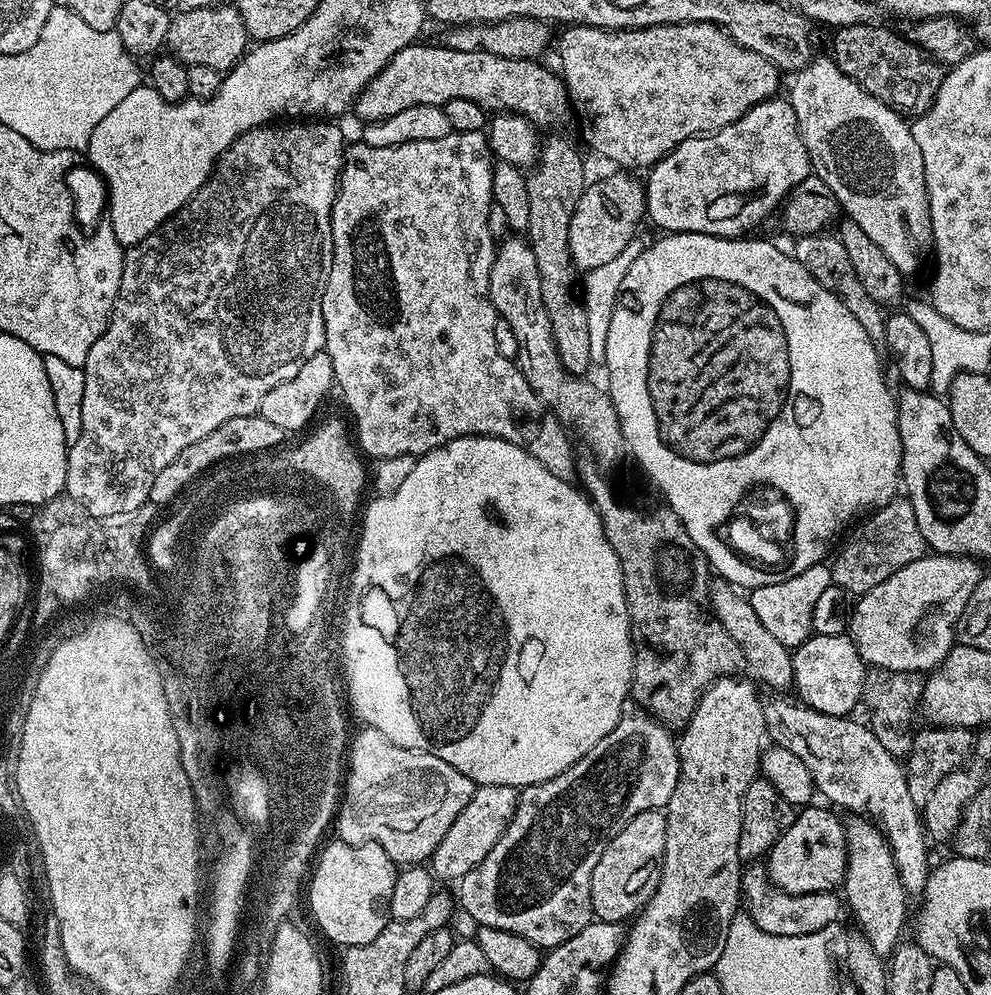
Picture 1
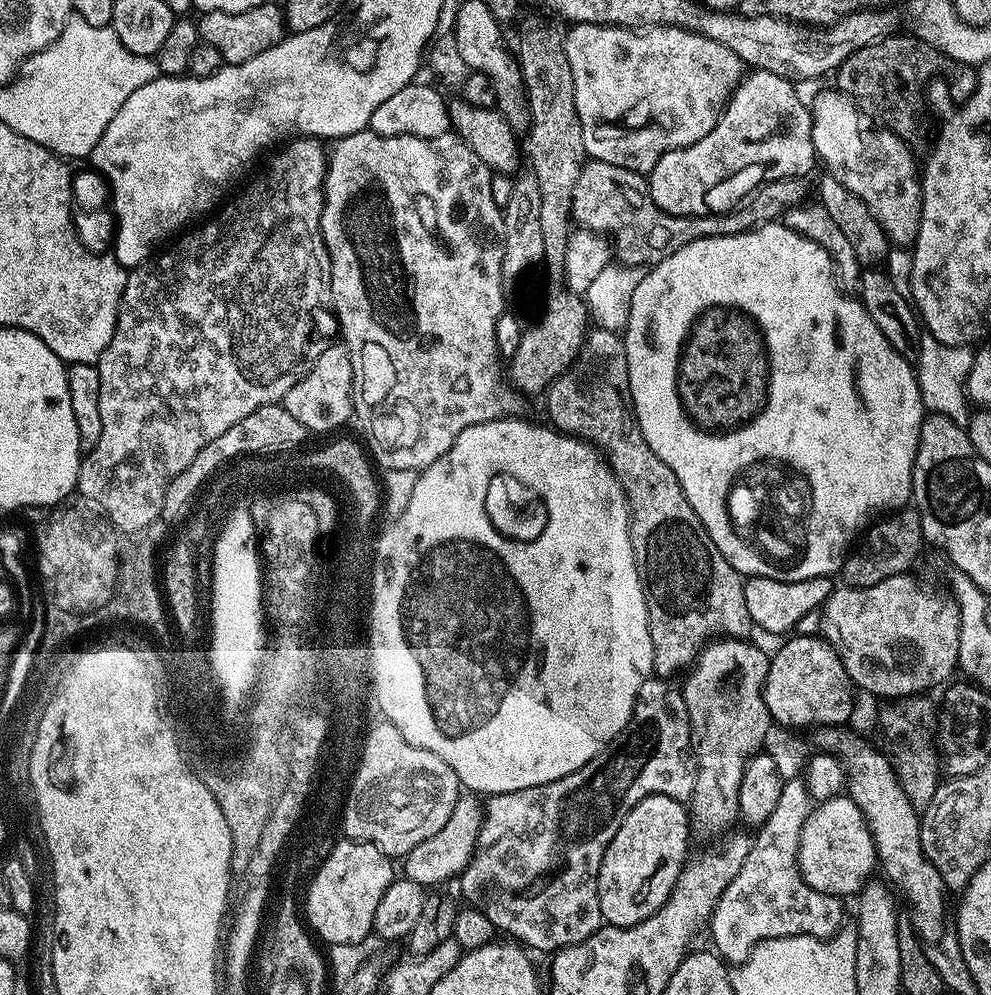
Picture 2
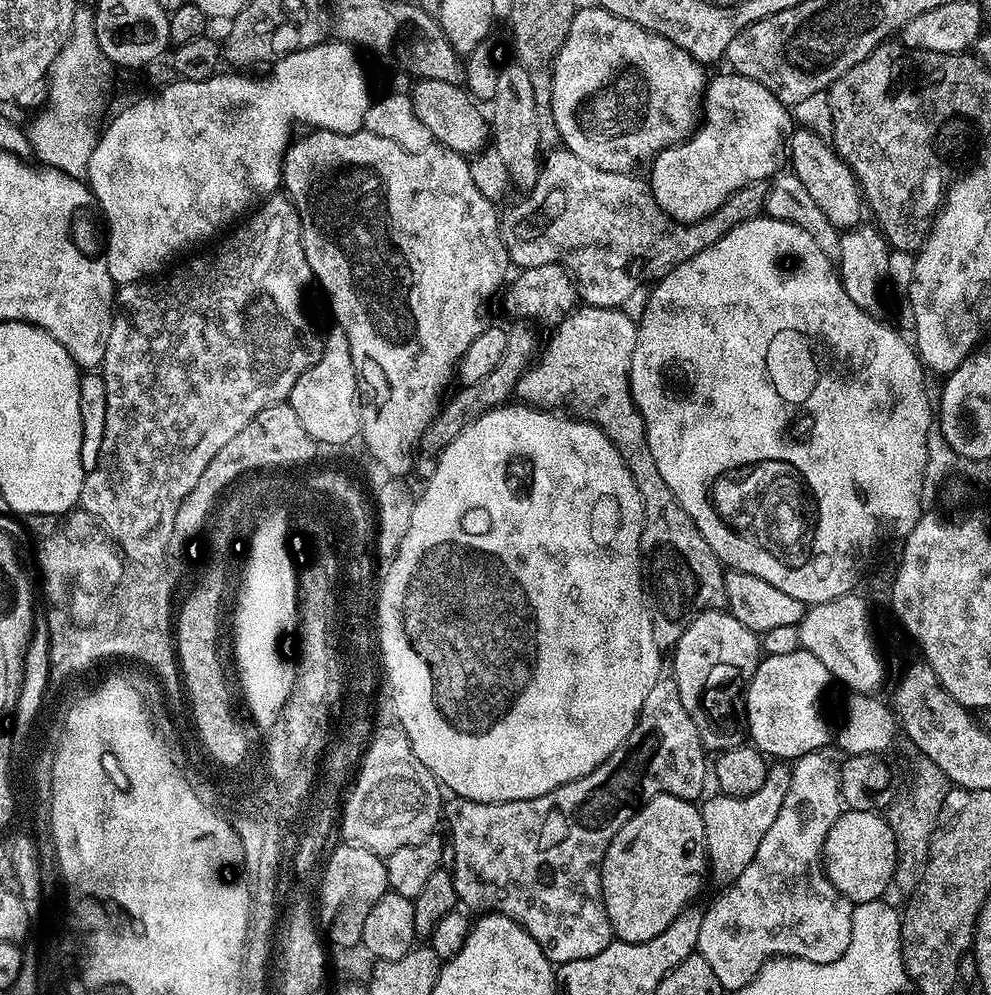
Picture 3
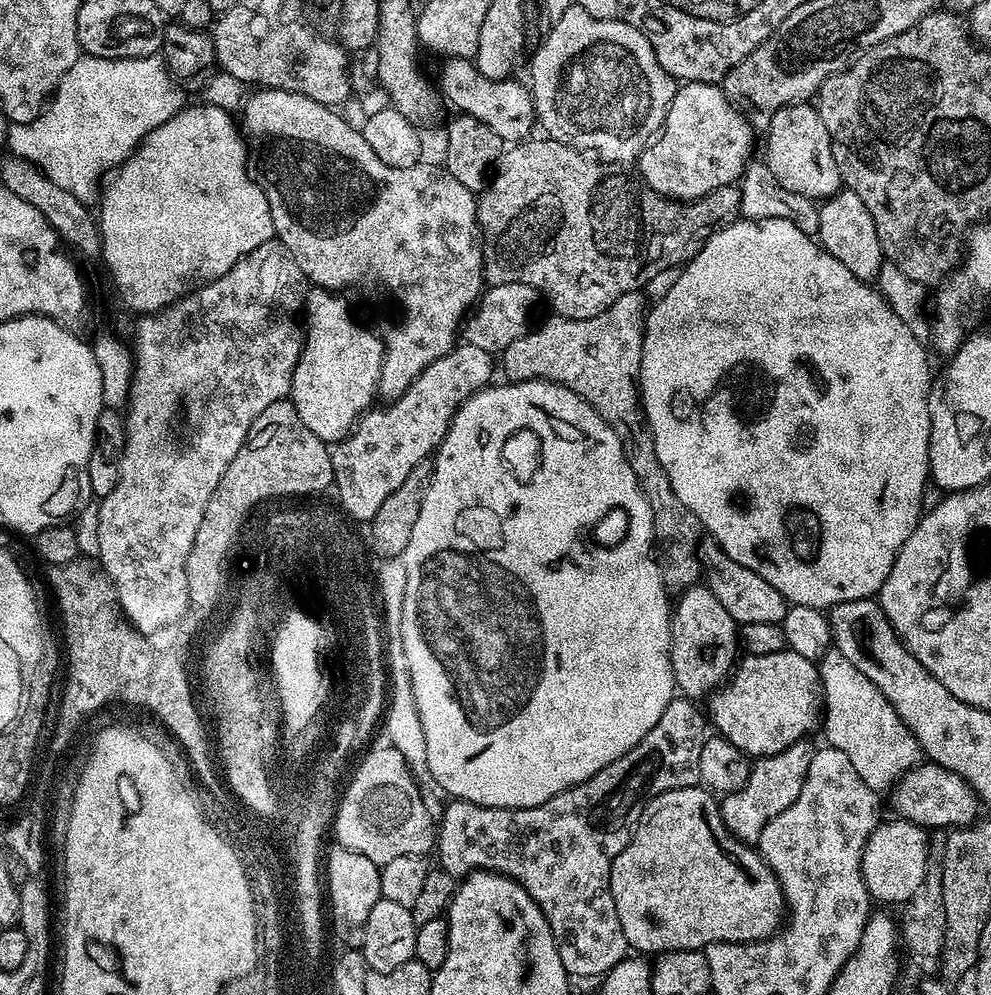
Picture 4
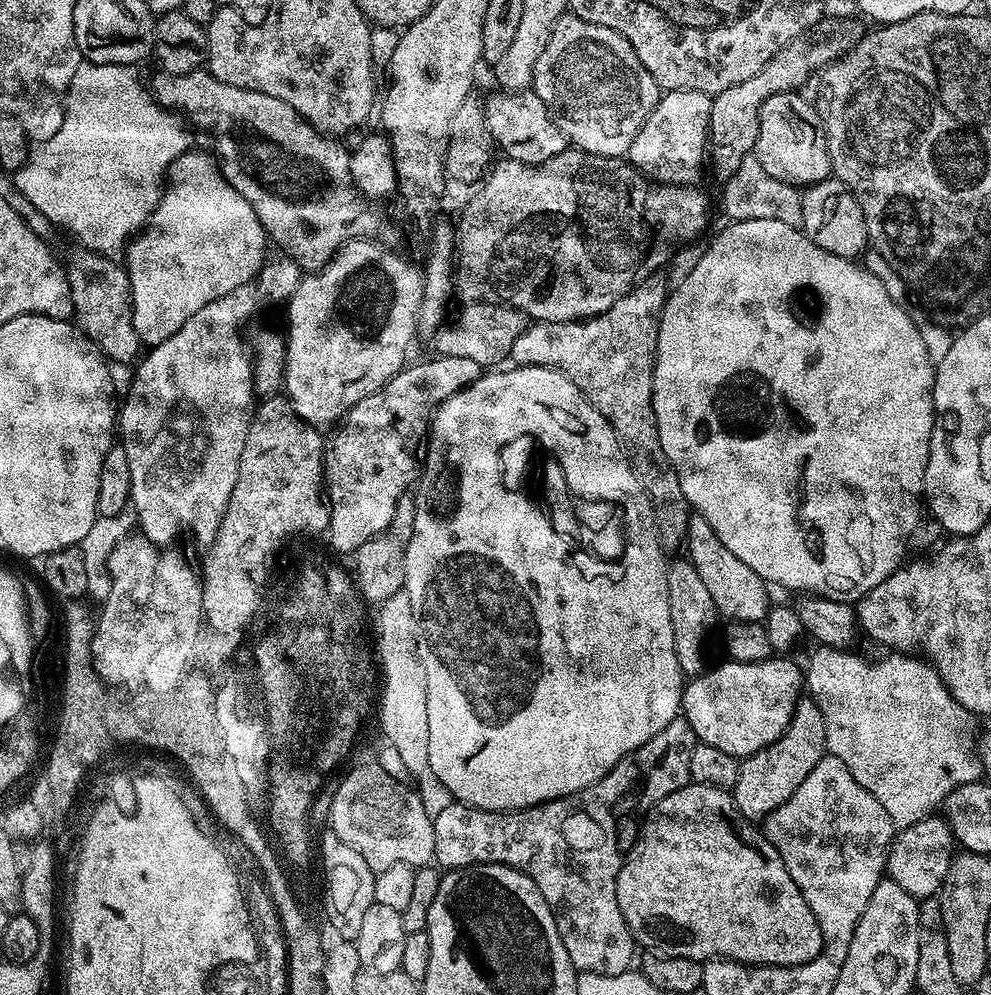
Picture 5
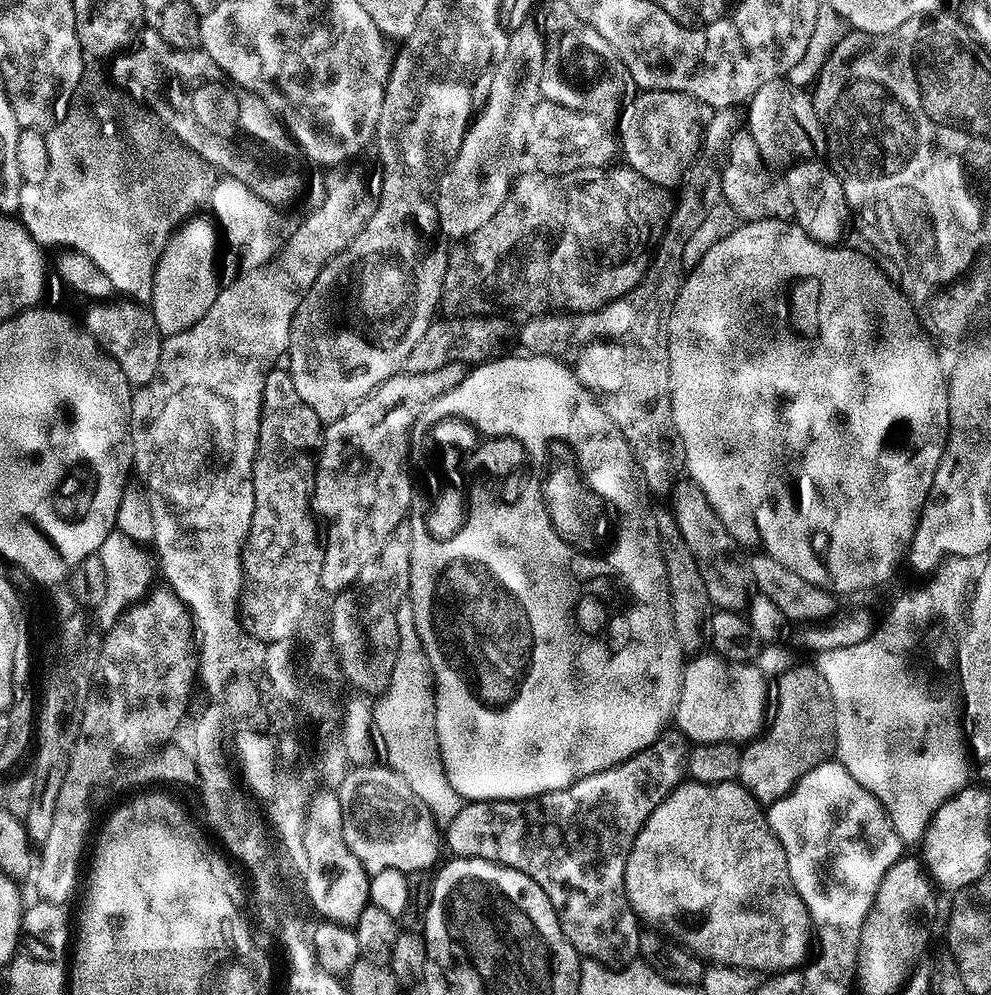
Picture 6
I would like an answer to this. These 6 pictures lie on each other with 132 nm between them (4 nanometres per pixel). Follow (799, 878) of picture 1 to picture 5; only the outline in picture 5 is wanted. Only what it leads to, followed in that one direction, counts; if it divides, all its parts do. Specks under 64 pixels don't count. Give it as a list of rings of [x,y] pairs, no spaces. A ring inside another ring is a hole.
[[[933,814],[906,826],[895,833],[892,847],[888,850],[886,865],[887,879],[898,882],[906,894],[916,897],[917,901],[927,900],[939,893],[944,885],[946,874],[952,865],[954,855],[954,833],[947,819]]]

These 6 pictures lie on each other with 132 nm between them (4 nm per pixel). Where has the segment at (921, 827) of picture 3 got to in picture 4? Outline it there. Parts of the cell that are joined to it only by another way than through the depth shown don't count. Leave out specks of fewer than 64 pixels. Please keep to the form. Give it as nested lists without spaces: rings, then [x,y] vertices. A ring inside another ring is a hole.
[[[936,830],[929,835],[928,838],[928,873],[922,882],[922,886],[918,886],[918,890],[914,890],[914,894],[908,899],[908,903],[903,905],[904,924],[899,925],[899,933],[902,935],[902,948],[908,951],[912,958],[913,964],[923,973],[922,976],[932,978],[939,973],[940,955],[942,954],[942,946],[946,938],[946,906],[942,898],[942,874],[944,873],[944,847],[948,841],[947,835],[943,831]]]

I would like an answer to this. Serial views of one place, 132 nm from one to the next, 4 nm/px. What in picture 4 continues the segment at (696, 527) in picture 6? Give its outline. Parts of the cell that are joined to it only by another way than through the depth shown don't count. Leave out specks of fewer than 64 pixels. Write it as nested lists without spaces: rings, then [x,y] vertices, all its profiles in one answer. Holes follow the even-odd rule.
[[[710,535],[701,539],[696,553],[700,559],[703,583],[714,594],[714,598],[722,602],[726,614],[730,614],[730,618],[736,621],[737,625],[750,622],[774,622],[783,625],[790,605],[782,593],[774,590],[774,586],[770,586],[770,582],[762,578],[762,574],[746,570],[742,562],[734,562],[734,558],[730,558],[730,554],[726,554],[726,550],[722,550],[722,546],[718,546],[716,539]]]

